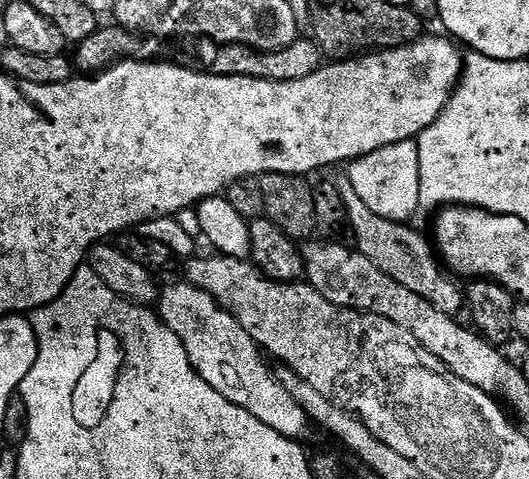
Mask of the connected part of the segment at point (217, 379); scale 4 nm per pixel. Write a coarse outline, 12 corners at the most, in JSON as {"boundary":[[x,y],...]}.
{"boundary":[[164,286],[157,314],[192,369],[286,439],[313,430],[212,295]]}

